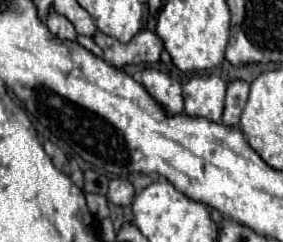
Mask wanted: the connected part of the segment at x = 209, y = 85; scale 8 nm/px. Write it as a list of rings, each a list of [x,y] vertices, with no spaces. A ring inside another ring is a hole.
[[[195,76],[183,86],[185,114],[219,122],[223,116],[225,82],[219,76]]]

